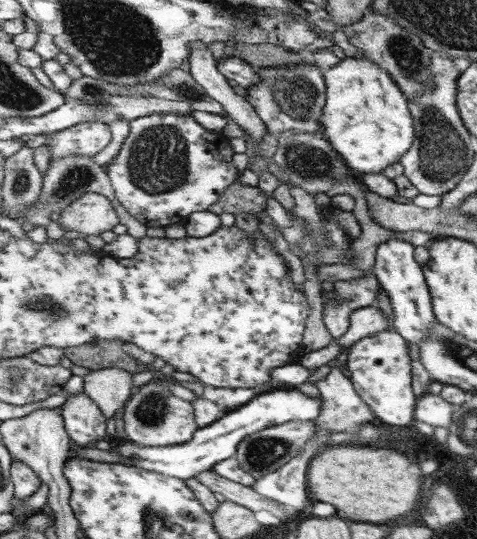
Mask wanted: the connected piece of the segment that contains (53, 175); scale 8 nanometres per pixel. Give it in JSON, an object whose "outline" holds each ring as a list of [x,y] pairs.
{"outline":[[[70,155],[50,162],[49,169],[44,175],[41,197],[27,209],[24,209],[21,219],[16,219],[19,223],[32,223],[35,227],[46,228],[51,223],[50,213],[61,213],[74,201],[83,197],[86,193],[102,193],[111,198],[111,203],[119,215],[119,224],[126,227],[126,233],[133,235],[138,240],[145,236],[146,227],[137,222],[116,199],[116,191],[110,180],[107,168],[99,165],[94,157]]]}

